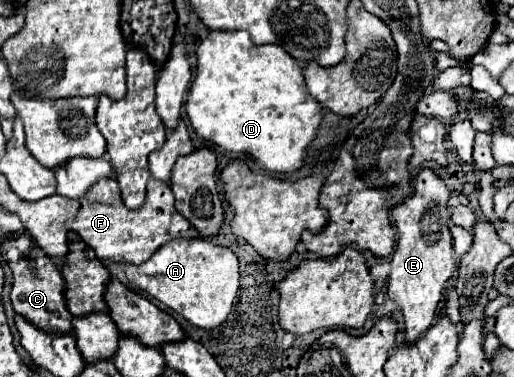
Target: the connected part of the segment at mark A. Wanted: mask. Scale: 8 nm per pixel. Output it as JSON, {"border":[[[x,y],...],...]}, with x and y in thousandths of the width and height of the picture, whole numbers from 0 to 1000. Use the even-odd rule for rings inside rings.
{"border":[[[395,629],[337,634],[309,655],[278,703],[247,703],[243,724],[255,756],[290,777],[391,873],[426,867],[442,846],[465,767],[461,676]]]}

